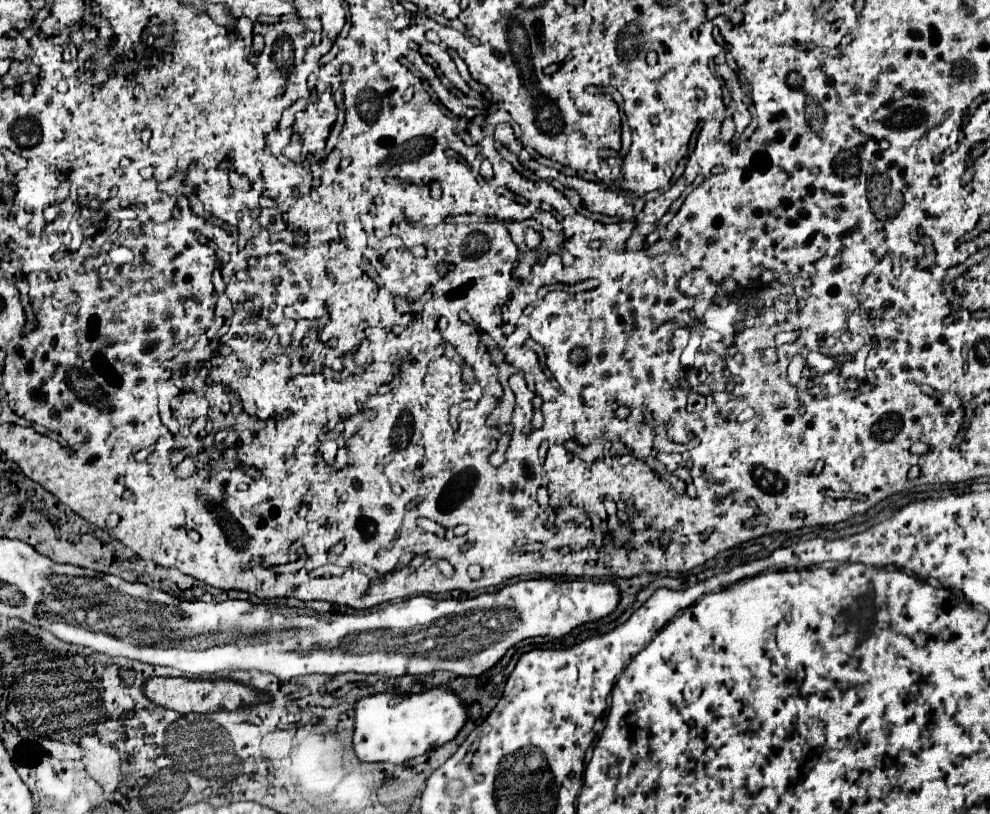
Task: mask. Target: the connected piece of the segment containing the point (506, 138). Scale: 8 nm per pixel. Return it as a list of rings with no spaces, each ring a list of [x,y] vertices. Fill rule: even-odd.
[[[509,123],[498,124],[494,130],[494,138],[515,154],[515,135]]]

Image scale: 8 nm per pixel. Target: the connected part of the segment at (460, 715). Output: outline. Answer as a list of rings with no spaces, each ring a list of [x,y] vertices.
[[[434,687],[422,693],[378,693],[356,703],[354,751],[360,761],[404,763],[452,741],[468,721],[466,703],[452,687]]]

